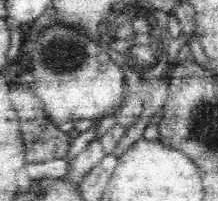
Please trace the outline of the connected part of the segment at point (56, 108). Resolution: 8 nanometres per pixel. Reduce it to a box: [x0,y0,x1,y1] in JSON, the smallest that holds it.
[23,23,124,122]

